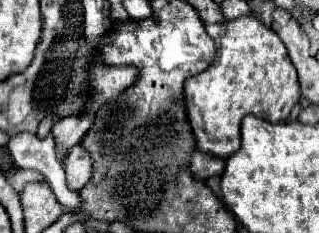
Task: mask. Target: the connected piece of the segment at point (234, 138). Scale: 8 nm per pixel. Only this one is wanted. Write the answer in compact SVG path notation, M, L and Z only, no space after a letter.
M240 16L226 24L206 24L206 32L216 44L216 58L210 70L184 82L184 102L198 150L226 160L238 150L242 118L254 114L268 118L268 122L286 120L300 100L300 86L286 46L256 16Z

